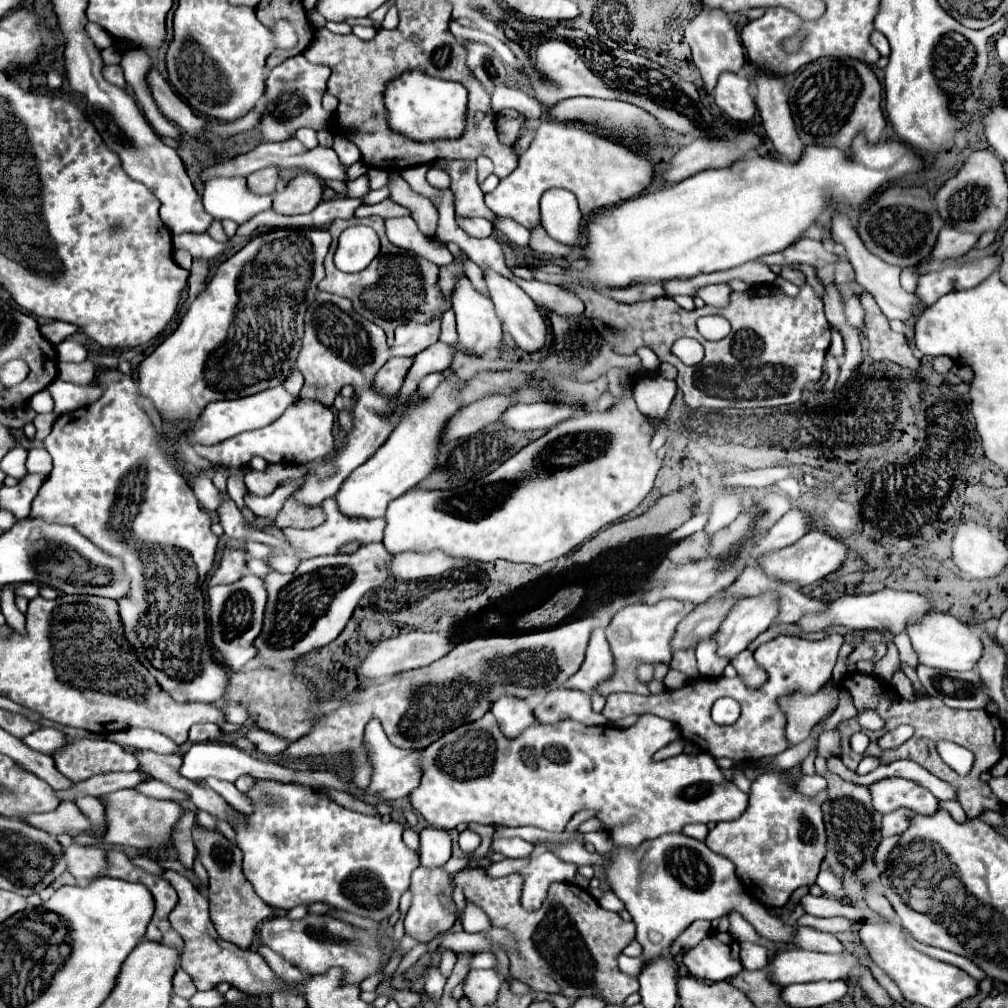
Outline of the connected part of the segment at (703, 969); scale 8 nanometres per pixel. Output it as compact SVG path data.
M729 933L707 935L693 949L683 953L683 965L695 979L725 981L743 969L739 961L739 941Z

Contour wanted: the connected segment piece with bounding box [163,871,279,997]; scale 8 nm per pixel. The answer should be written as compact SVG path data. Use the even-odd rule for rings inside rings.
M165 871L163 879L167 879L179 895L177 905L169 915L169 923L185 941L185 949L181 955L181 967L191 975L191 979L199 991L209 991L221 981L227 981L233 987L241 989L243 993L257 995L257 997L271 995L275 989L279 989L277 977L273 975L273 971L269 969L265 959L261 959L261 955L251 953L251 951L241 951L241 949L237 949L237 945L225 943L219 939L219 935L213 929L213 923L209 919L209 899L205 895L201 895L185 875L181 875L177 871Z

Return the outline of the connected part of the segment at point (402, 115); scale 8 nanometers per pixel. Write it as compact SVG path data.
M403 71L391 79L383 91L389 129L407 139L427 143L437 139L459 139L465 131L467 91L461 83L425 75L421 71Z

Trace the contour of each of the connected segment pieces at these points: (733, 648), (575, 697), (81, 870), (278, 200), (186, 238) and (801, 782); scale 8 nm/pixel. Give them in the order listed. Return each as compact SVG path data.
M761 595L737 601L715 633L719 657L733 661L743 649L749 647L749 643L759 633L771 627L775 617L777 617L775 595Z
M553 689L545 695L541 705L533 711L541 723L557 723L561 719L575 719L585 725L605 725L607 719L601 713L593 713L591 697L579 689Z
M71 845L63 849L63 857L67 861L67 871L79 881L95 879L95 867L105 869L105 851L99 847Z
M299 173L285 187L273 193L273 211L279 215L311 213L321 201L323 183L315 175Z
M179 235L173 237L173 243L177 247L185 247L191 253L193 261L205 261L205 259L209 261L227 247L223 243L213 241L209 235Z
M803 775L803 777L797 779L795 785L797 785L797 791L803 793L803 795L807 795L807 797L815 797L819 791L827 789L827 781L821 775L813 775L813 777Z

